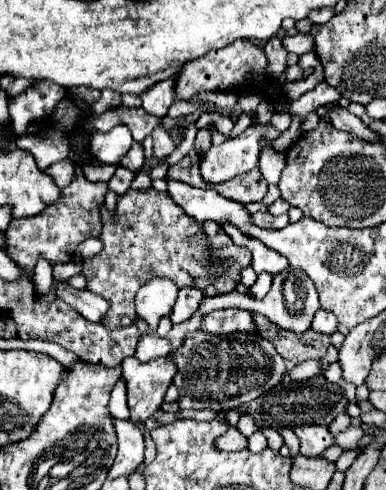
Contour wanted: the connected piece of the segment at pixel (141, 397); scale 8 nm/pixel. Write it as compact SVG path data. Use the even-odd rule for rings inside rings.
M134 357L122 361L124 379L128 385L128 409L132 421L146 421L162 405L176 367L168 357L140 363Z

